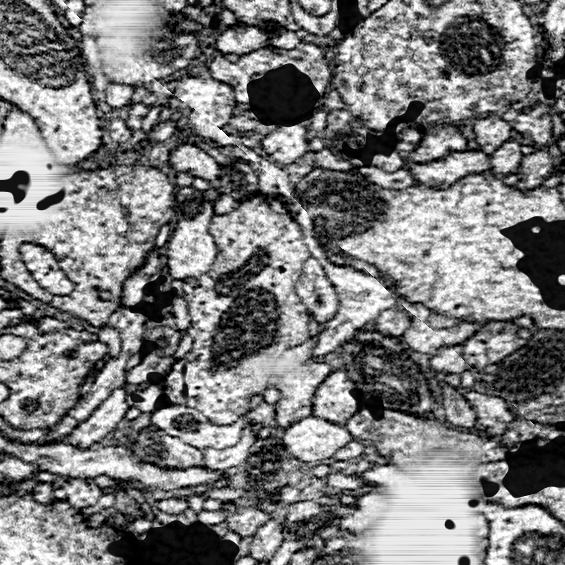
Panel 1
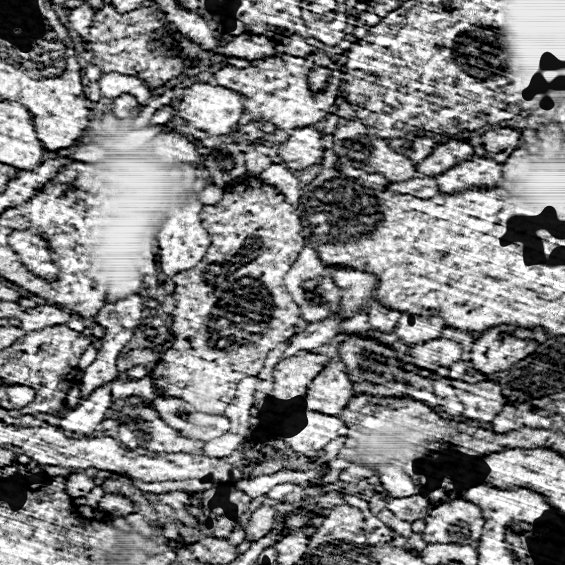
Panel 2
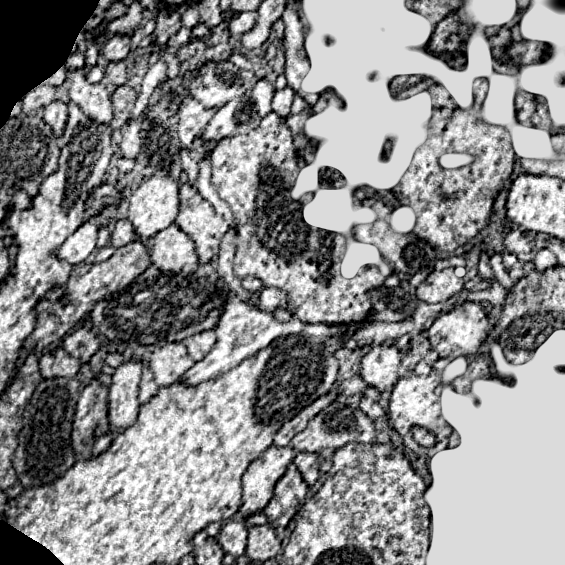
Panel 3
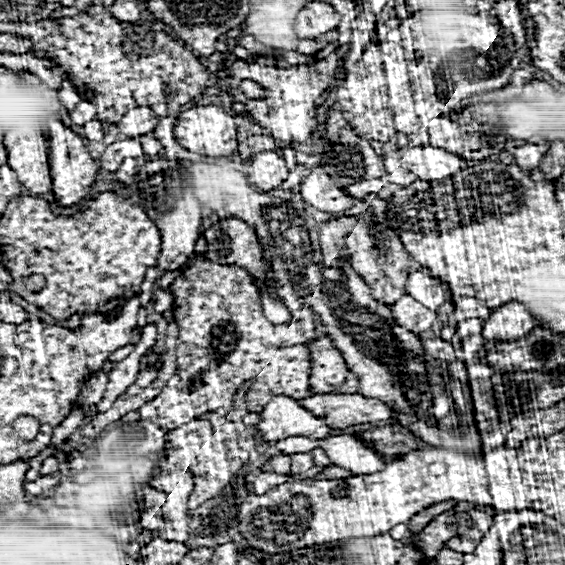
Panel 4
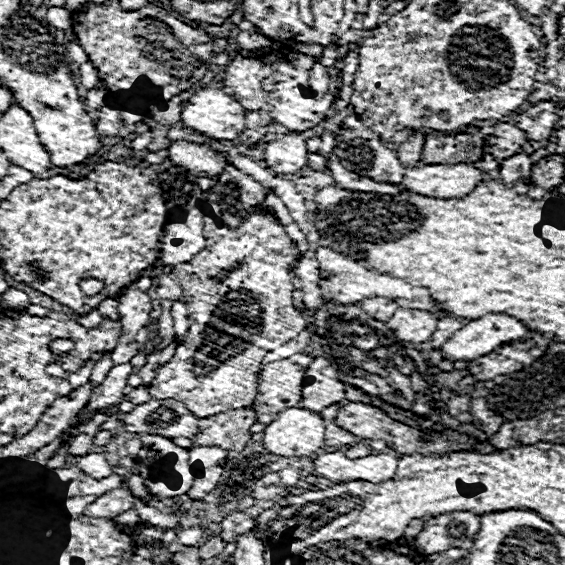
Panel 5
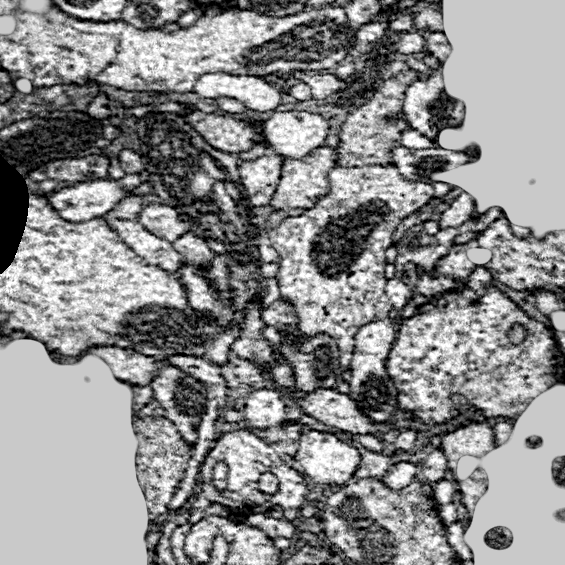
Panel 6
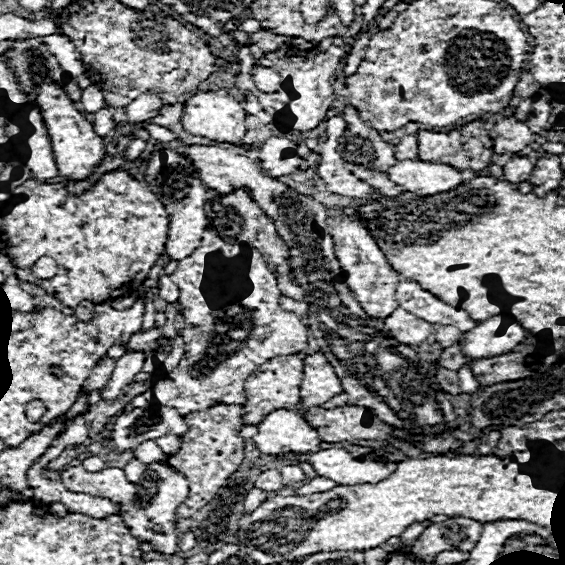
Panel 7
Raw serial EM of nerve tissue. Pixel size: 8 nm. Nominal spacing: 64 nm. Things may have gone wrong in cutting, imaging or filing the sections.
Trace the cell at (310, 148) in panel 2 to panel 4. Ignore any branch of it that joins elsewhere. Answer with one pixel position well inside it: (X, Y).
(267, 169)

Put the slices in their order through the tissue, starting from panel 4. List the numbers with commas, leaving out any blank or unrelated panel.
4, 7, 6, 5, 3, 1, 2

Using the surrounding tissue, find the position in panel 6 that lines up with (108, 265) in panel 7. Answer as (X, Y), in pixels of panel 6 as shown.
(453, 325)

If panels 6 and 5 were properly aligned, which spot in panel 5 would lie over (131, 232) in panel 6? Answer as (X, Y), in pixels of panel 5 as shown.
(440, 311)

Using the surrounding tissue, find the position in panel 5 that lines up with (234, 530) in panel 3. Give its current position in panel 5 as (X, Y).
(509, 171)

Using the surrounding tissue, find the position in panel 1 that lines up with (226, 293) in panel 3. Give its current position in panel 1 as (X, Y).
(335, 329)

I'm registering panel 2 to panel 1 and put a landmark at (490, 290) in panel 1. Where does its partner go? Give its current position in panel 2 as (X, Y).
(500, 298)

